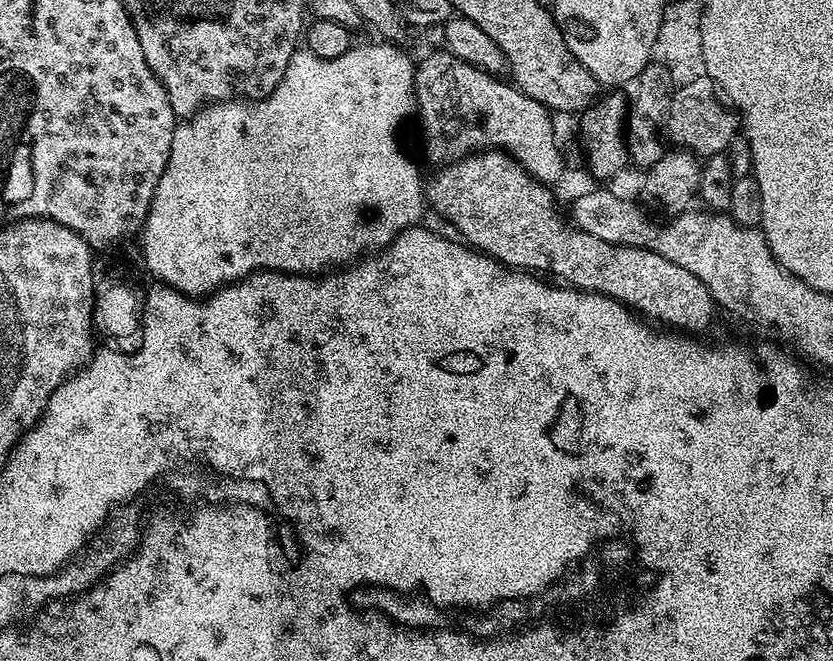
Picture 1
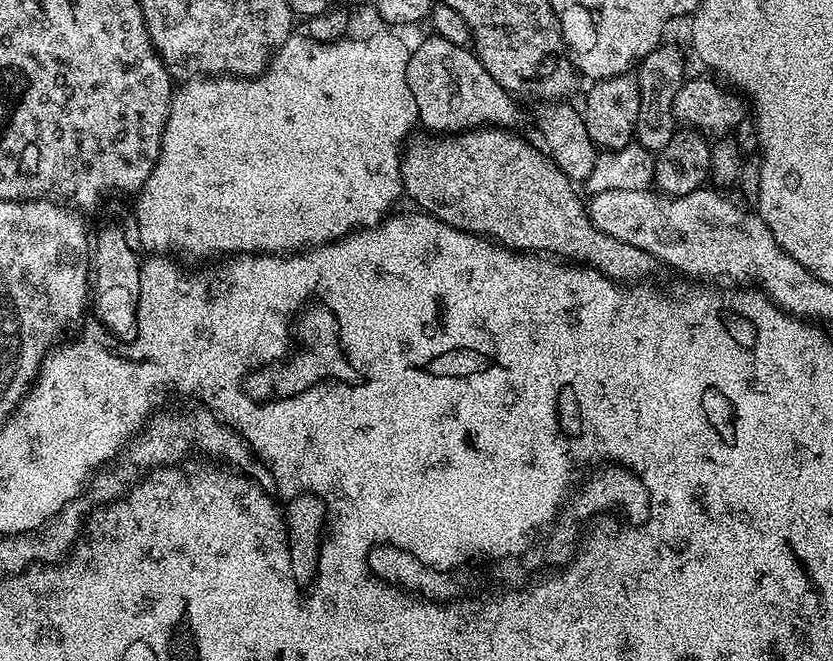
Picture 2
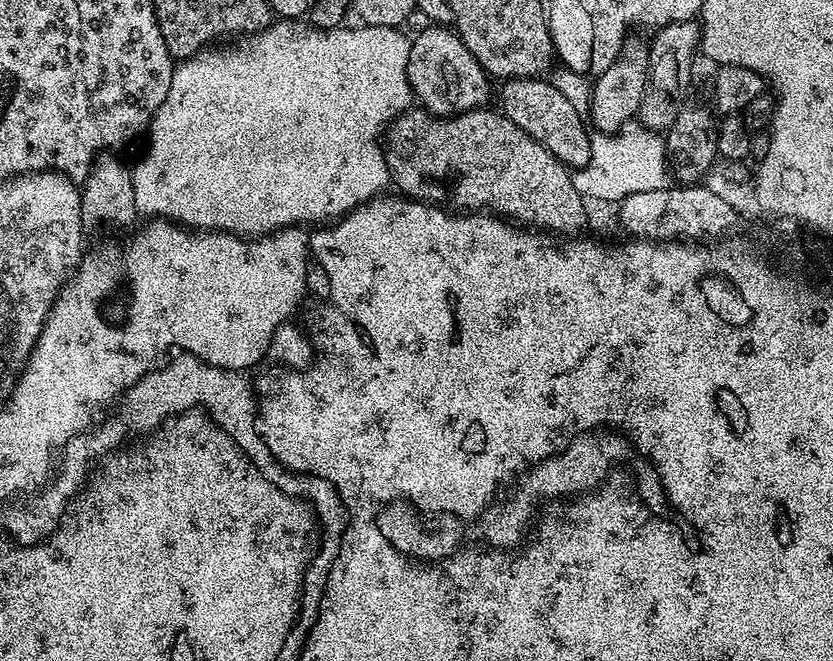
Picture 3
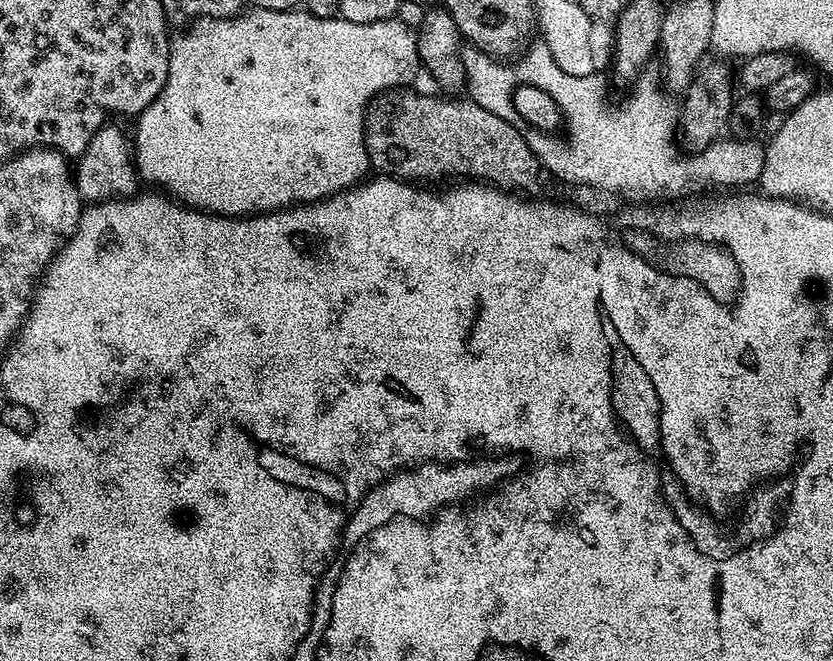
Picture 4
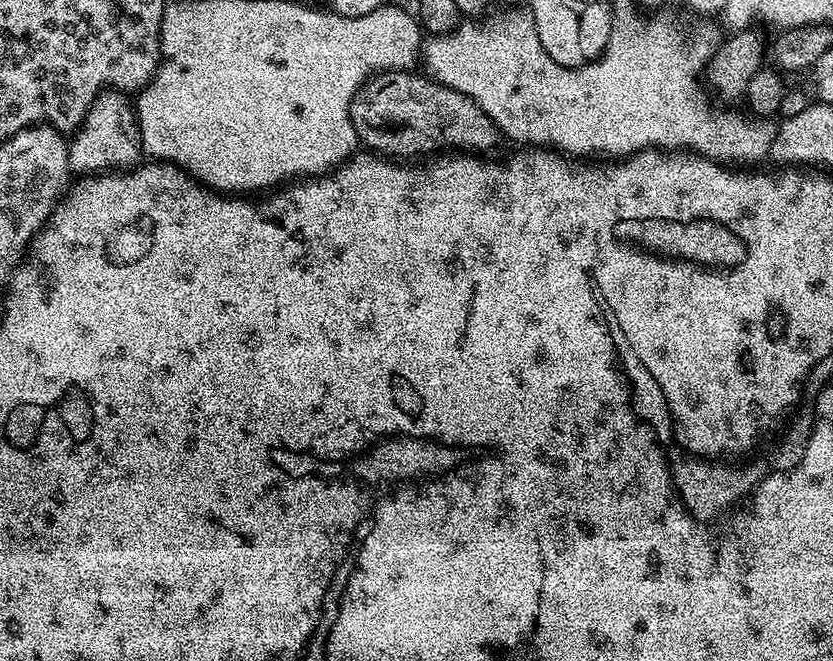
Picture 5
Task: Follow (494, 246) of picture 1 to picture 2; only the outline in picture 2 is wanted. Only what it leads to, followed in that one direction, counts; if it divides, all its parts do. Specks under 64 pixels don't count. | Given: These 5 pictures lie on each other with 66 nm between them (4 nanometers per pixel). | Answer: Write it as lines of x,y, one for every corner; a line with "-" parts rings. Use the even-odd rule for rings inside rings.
485,126
472,128
468,131
458,132
455,134
423,134
424,136
413,135
411,139
403,145
402,155
400,157
400,177
404,183
404,192
413,200
417,209
423,210
428,215
433,216
435,220
440,220
443,224
454,226
463,232
472,232
476,236
485,237
495,243
503,244
506,248
525,254
547,254
552,258
559,258
564,262
575,262
583,264
594,270
598,270
602,275
608,276
625,286
631,286
637,282
647,281
647,276
652,276
658,269
658,261
646,250
638,250
638,246
630,246
626,242
618,242
618,238
610,238
591,221
588,216
588,210
585,201
580,201
580,196
575,192
572,181
552,162
551,159
539,147
535,148
532,144
527,144
520,136
515,136
515,131
507,127

